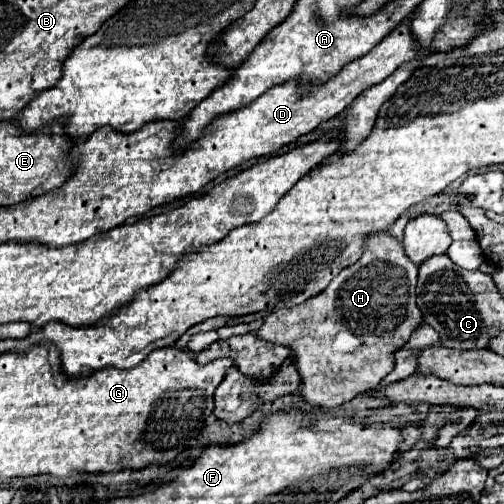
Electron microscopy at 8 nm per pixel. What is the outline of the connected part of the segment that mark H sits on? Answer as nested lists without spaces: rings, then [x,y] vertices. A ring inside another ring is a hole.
[[[376,231],[374,235],[366,237],[364,253],[358,263],[342,269],[322,293],[306,299],[302,305],[272,311],[256,335],[264,341],[276,341],[292,351],[294,365],[302,379],[300,397],[306,403],[326,409],[338,407],[364,391],[376,389],[382,377],[394,367],[392,353],[398,351],[410,339],[412,331],[422,323],[422,313],[416,305],[416,279],[418,265],[410,263],[402,241],[390,235],[390,231]],[[340,333],[346,333],[346,345],[334,345],[334,339]]]

